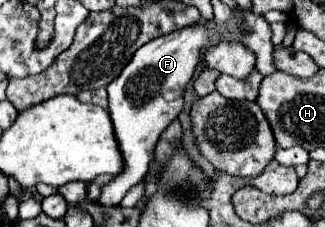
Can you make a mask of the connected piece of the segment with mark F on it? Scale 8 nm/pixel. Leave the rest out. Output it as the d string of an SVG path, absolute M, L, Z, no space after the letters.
M200 21L180 31L162 35L142 45L134 53L132 61L124 67L124 71L108 85L108 99L110 99L108 111L126 165L124 165L124 175L114 177L108 185L102 187L102 195L98 199L100 205L116 207L122 201L122 197L128 193L128 189L132 189L144 179L144 175L148 173L148 163L154 143L158 141L162 131L180 115L184 107L184 89L192 81L194 71L202 61L206 49L216 43L230 43L230 41L222 37L220 27L216 27L214 35L214 29L208 21L206 23Z

